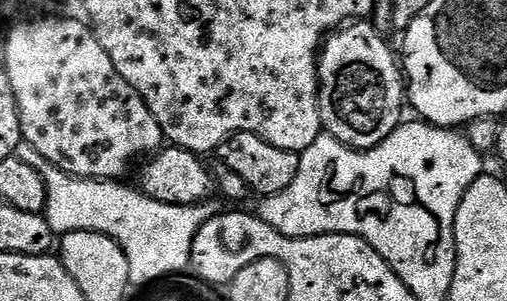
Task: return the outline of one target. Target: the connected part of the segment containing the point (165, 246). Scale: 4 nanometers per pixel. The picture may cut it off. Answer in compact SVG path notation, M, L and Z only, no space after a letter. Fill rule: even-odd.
M26 141L20 142L17 154L21 161L33 165L33 169L37 169L45 181L45 214L56 236L62 237L74 231L96 231L109 236L117 241L125 253L129 263L129 277L135 285L163 279L174 271L186 272L191 265L193 241L201 225L205 225L205 221L209 221L221 210L220 204L215 204L215 201L169 205L151 199L134 186L122 187L124 184L119 181L79 179L45 161L45 157L41 157L41 153L37 153L37 149L33 149Z

